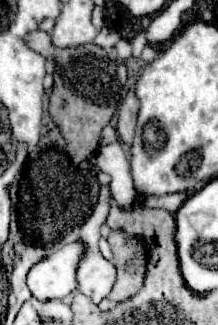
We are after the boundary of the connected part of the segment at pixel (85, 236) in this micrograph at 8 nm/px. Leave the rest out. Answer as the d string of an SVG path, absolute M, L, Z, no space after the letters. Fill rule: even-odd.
M110 185L100 187L98 203L90 215L90 219L80 229L80 241L84 243L84 259L80 259L80 267L76 269L78 291L88 295L94 303L100 303L112 291L116 281L116 269L110 261L100 255L98 241L102 225L106 225L108 211L110 211L112 191Z

